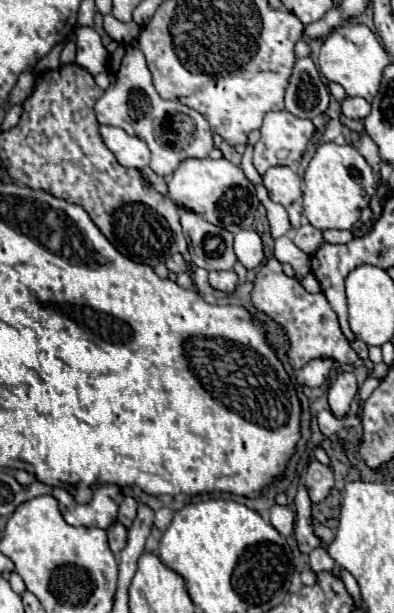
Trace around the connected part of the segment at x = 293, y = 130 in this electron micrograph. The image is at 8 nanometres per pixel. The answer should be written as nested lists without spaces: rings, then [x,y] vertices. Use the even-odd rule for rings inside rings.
[[[271,111],[265,115],[263,119],[263,127],[261,127],[261,137],[259,141],[253,145],[253,165],[255,169],[265,175],[267,169],[271,167],[279,167],[279,165],[293,165],[295,161],[299,161],[311,141],[315,133],[315,125],[309,119],[301,119],[289,111]]]

